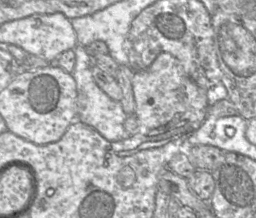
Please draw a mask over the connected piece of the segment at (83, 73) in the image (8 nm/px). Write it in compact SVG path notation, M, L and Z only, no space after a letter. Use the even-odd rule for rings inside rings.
M77 45L73 51L75 53L76 62L71 74L74 77L77 86L76 102L79 101L80 96L85 98L85 106L83 110L79 112L77 120L96 129L108 141L120 141L128 138L130 135L124 129L124 121L127 114L123 110L121 102L111 99L96 84L91 72L92 58L86 52L85 48L81 45Z

